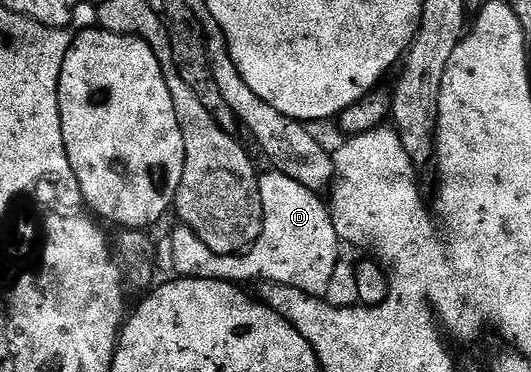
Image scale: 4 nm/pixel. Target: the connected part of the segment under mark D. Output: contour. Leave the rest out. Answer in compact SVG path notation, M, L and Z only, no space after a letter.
M268 171L260 177L260 194L264 208L262 235L252 248L239 255L218 255L202 243L187 227L179 227L172 233L172 265L180 277L197 277L245 283L268 282L296 287L299 291L323 298L330 275L342 259L342 242L332 222L332 214L319 192L302 187L285 173Z

